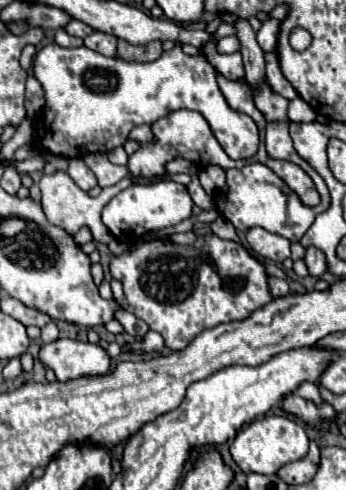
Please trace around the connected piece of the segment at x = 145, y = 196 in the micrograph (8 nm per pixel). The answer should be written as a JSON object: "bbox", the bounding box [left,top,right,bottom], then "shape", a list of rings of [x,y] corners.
{"bbox":[103,182,193,242],"shape":[[[157,182],[151,186],[129,186],[123,192],[119,192],[103,210],[103,224],[111,230],[111,234],[119,242],[135,242],[141,236],[161,230],[167,226],[175,226],[189,218],[193,212],[193,200],[183,184],[175,182]]]}

